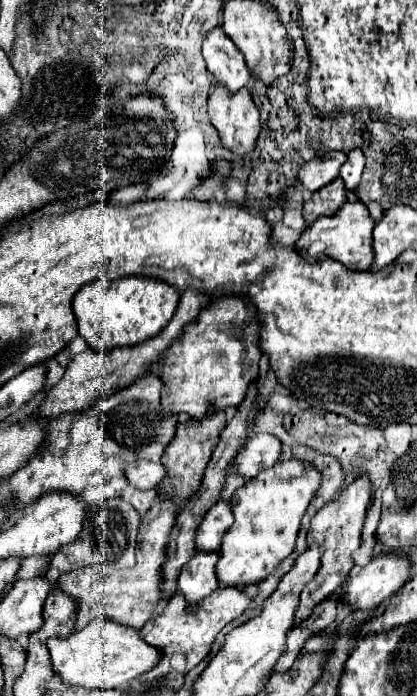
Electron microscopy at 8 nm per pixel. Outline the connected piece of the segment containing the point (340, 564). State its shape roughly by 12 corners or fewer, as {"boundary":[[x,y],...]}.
{"boundary":[[363,473],[311,519],[321,567],[301,593],[301,625],[353,567],[369,499]]}

